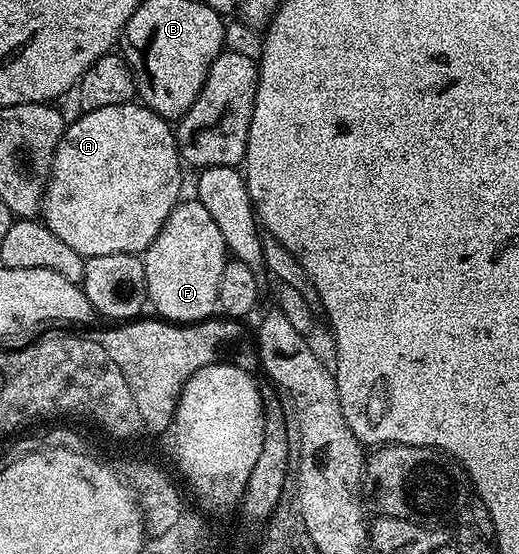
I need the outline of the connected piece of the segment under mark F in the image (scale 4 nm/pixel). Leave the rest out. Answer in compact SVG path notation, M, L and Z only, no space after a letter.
M177 202L142 257L148 300L151 309L156 309L161 319L177 324L195 324L217 313L218 284L230 255L218 224L214 224L210 212L206 212L200 202Z

